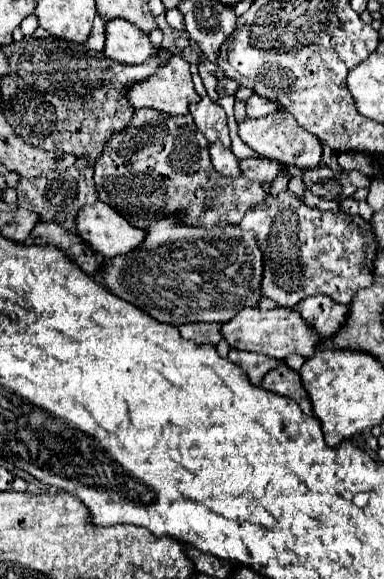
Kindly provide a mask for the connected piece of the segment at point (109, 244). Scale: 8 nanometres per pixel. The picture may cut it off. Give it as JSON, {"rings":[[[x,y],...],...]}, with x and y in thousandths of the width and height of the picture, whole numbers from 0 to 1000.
{"rings":[[[263,345],[206,363],[201,404],[273,446],[331,439],[378,411],[372,397],[341,390],[310,366]]]}

